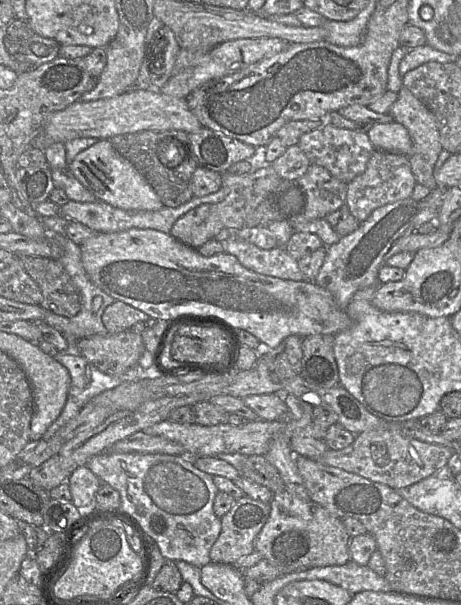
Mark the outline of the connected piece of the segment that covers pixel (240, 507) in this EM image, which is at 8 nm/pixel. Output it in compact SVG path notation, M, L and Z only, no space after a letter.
M248 496L235 500L232 508L220 518L221 531L210 550L213 563L237 563L254 549L254 541L270 515L270 503L263 503Z

